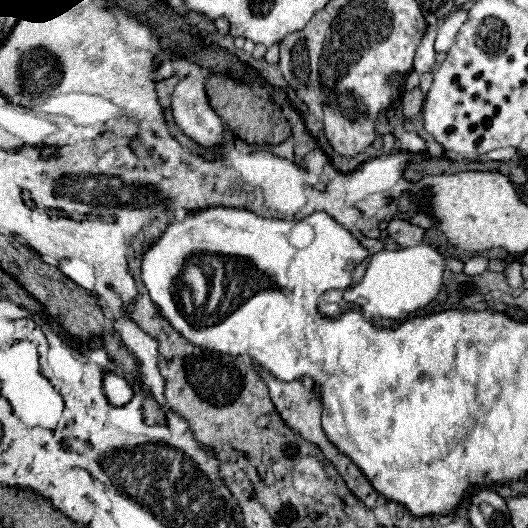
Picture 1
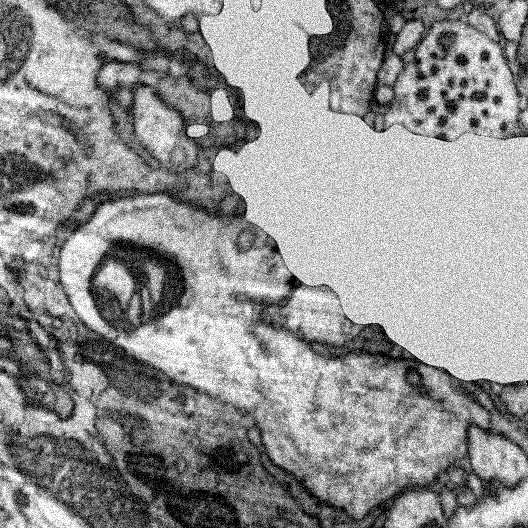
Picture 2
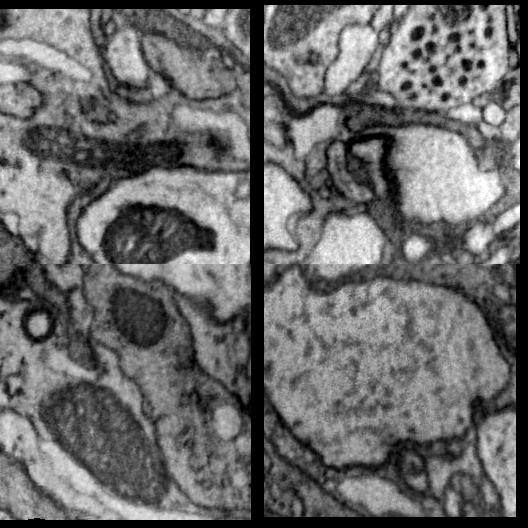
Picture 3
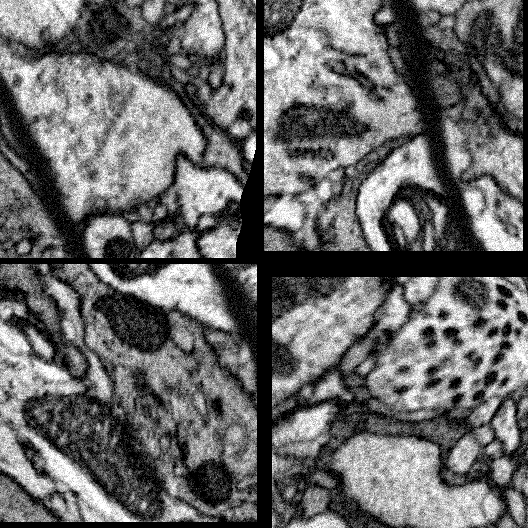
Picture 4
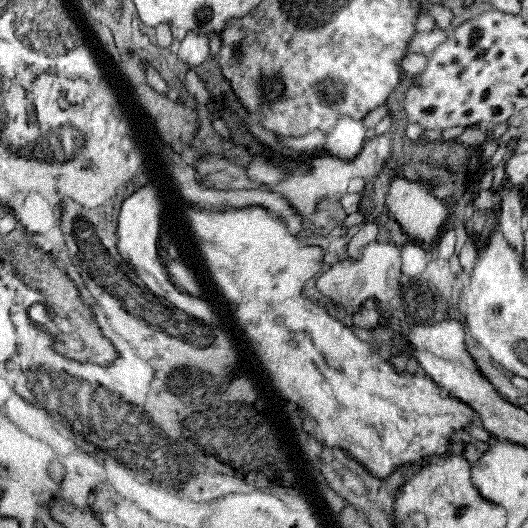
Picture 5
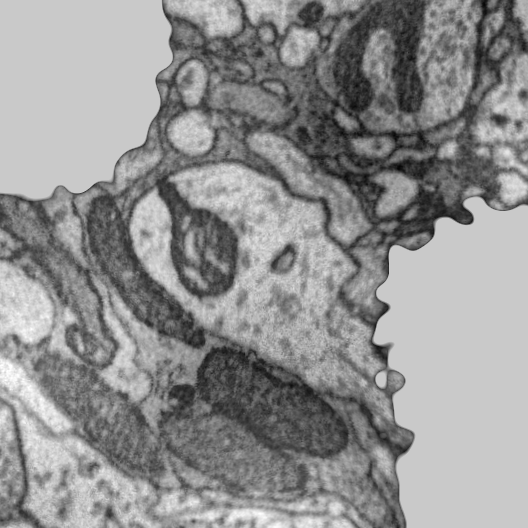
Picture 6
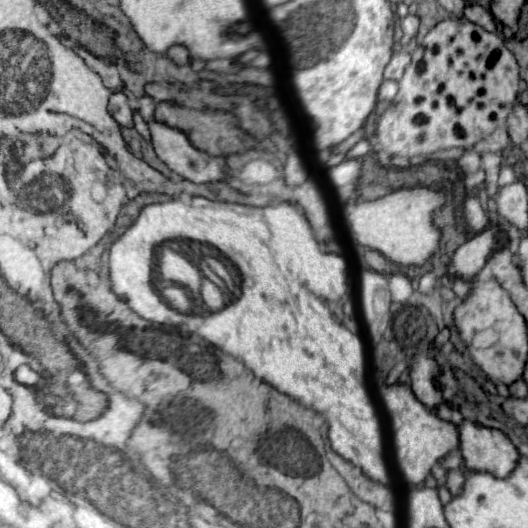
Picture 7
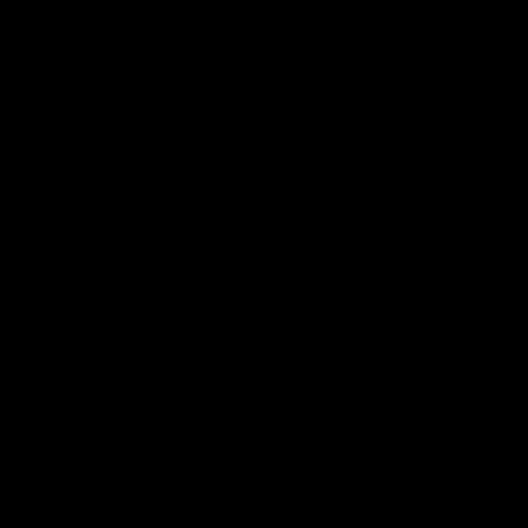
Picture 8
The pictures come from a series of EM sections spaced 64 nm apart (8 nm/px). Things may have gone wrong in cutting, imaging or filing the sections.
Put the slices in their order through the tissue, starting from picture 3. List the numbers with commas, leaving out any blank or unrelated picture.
3, 1, 4, 2, 7, 5, 6

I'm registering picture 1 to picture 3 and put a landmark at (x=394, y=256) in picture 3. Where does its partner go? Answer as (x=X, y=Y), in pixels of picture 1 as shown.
(x=455, y=275)

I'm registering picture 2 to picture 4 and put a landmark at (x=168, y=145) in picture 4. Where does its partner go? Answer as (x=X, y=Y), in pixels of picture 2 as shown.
(x=464, y=422)

